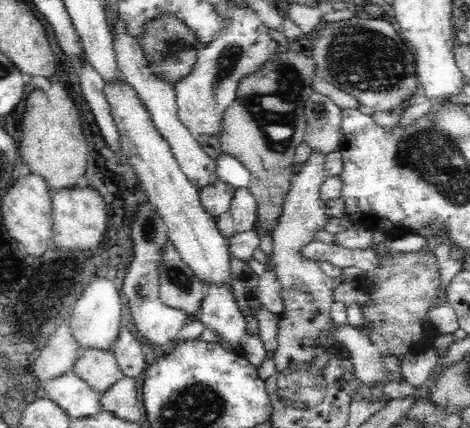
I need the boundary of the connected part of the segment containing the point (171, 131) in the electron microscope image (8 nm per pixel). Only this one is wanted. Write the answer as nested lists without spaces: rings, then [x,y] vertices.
[[[122,20],[116,22],[116,27],[111,30],[109,27],[111,38],[114,40],[114,50],[116,53],[116,61],[118,70],[125,77],[125,80],[132,86],[144,103],[145,108],[152,115],[153,125],[157,131],[161,132],[161,136],[169,143],[173,156],[181,167],[181,172],[189,179],[189,182],[198,190],[203,190],[205,186],[209,186],[218,180],[216,175],[216,161],[201,149],[201,143],[198,137],[195,137],[178,116],[178,106],[176,103],[176,94],[173,83],[165,81],[163,77],[155,75],[153,69],[149,69],[149,61],[145,59],[143,48],[140,42],[133,36],[129,35]]]

